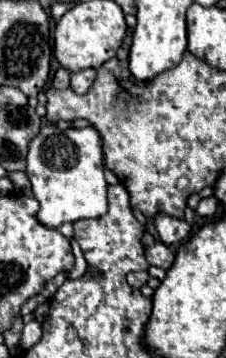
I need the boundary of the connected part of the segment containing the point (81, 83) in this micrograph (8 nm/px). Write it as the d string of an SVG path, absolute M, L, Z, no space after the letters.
M83 69L83 71L77 71L77 73L71 73L71 89L77 95L87 93L89 87L93 85L93 81L95 81L95 75L97 75L95 69Z

